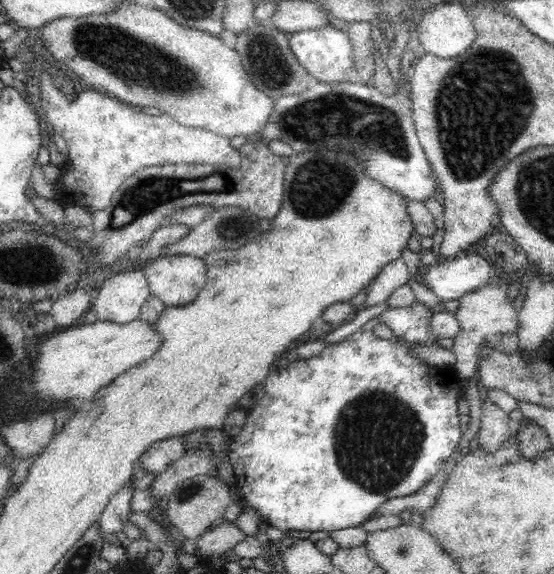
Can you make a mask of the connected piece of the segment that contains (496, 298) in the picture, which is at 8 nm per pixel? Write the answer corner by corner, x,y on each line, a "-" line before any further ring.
488,282
457,299
458,309
453,315
458,323
458,331
452,338
451,351
455,359
453,370
459,379
475,377
479,364
478,351
482,347
501,350
504,335
512,335
517,330
519,310
508,298
508,289
506,282

